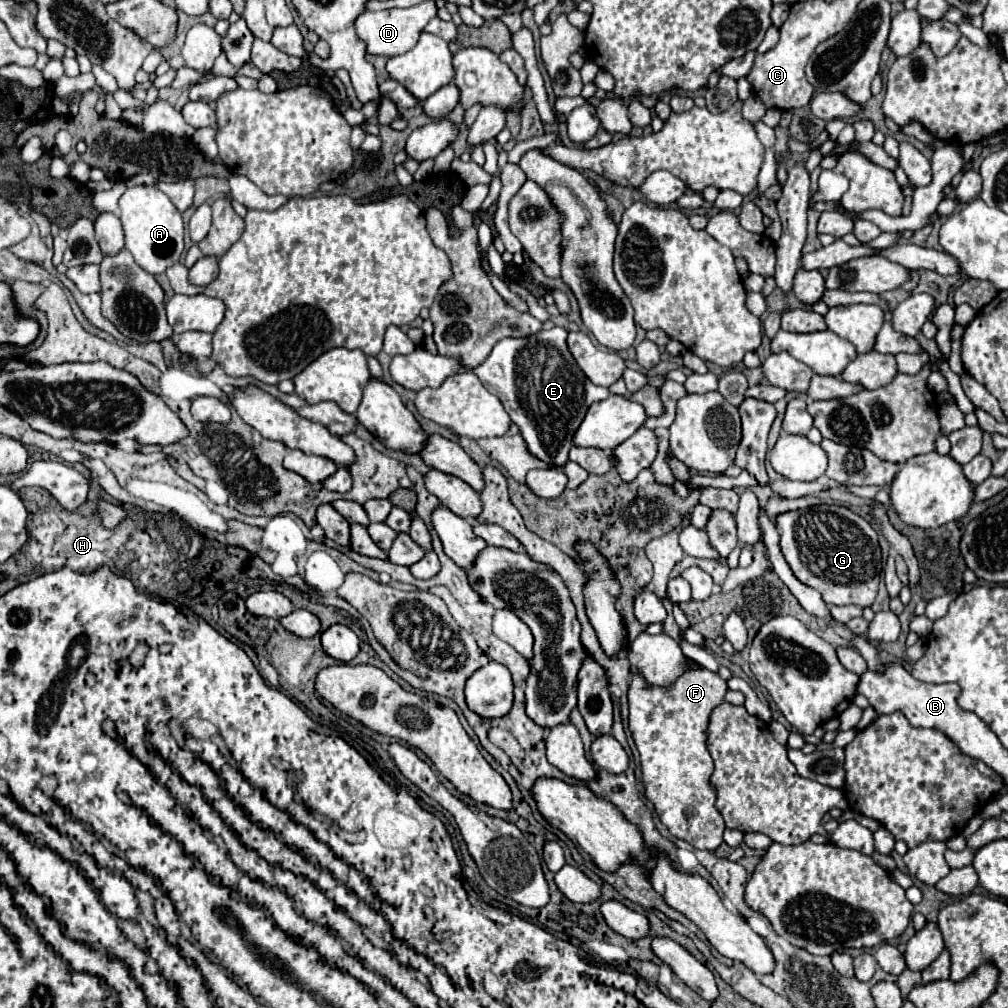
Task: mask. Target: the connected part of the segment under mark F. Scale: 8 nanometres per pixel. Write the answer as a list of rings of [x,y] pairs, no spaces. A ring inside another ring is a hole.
[[[690,662],[686,672],[678,676],[678,680],[670,688],[658,688],[646,684],[644,676],[632,668],[630,670],[630,688],[628,688],[628,728],[632,732],[634,744],[640,752],[640,764],[642,764],[642,784],[646,798],[654,804],[654,810],[658,812],[660,822],[668,828],[668,832],[680,840],[690,842],[698,850],[716,850],[722,844],[722,832],[724,832],[724,820],[720,812],[714,808],[716,802],[716,790],[710,784],[710,776],[714,772],[712,756],[706,748],[708,740],[708,722],[710,712],[724,702],[728,686],[726,680],[722,680],[718,674],[698,666],[696,662]]]

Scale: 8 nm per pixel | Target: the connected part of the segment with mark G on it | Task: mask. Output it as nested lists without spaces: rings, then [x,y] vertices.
[[[812,506],[780,514],[776,526],[782,538],[782,554],[802,584],[818,590],[826,604],[872,606],[878,592],[882,558],[878,534],[868,520],[842,506]]]

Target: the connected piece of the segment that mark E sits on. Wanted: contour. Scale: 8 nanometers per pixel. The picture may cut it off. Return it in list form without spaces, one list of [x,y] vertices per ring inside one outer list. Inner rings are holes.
[[[554,326],[528,338],[504,338],[494,346],[484,364],[472,368],[482,384],[502,400],[512,422],[520,428],[528,450],[554,466],[568,462],[574,432],[582,424],[590,404],[610,396],[608,388],[592,384],[578,368],[566,346],[566,336],[564,328]]]

